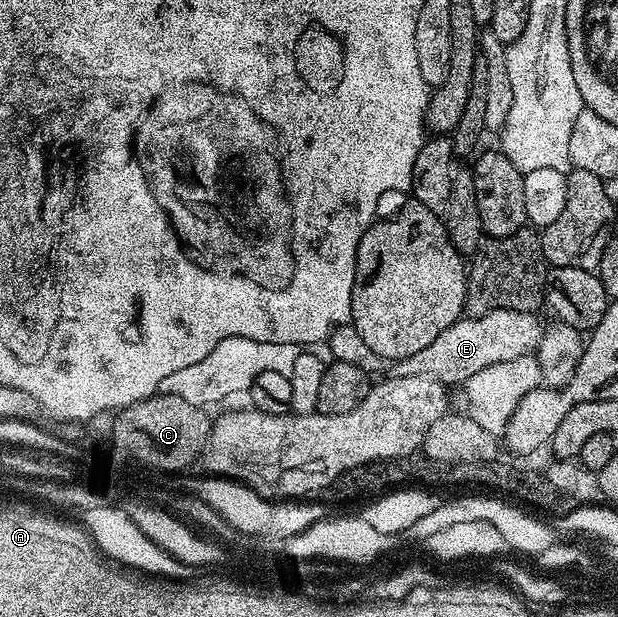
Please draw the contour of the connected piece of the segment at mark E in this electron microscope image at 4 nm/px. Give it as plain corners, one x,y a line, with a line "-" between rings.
498,309
473,319
461,317
457,323
450,325
450,329
446,329
446,333
438,333
438,338
430,341
422,353
395,360
391,364
391,374
395,377
425,375
445,385
463,385
470,377
474,377
474,373
490,365
533,354
540,338
544,336
544,327
536,318
533,313
518,313
510,309

